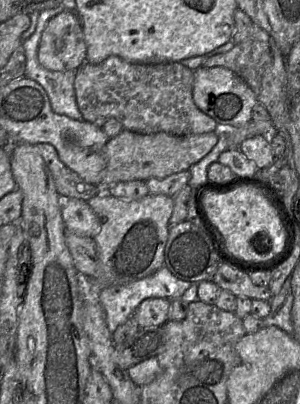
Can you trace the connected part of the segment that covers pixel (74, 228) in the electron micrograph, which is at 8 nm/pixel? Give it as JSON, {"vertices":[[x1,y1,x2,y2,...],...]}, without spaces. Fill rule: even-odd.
{"vertices":[[65,199,62,217,67,232,94,238,100,231,98,217,85,200]]}

